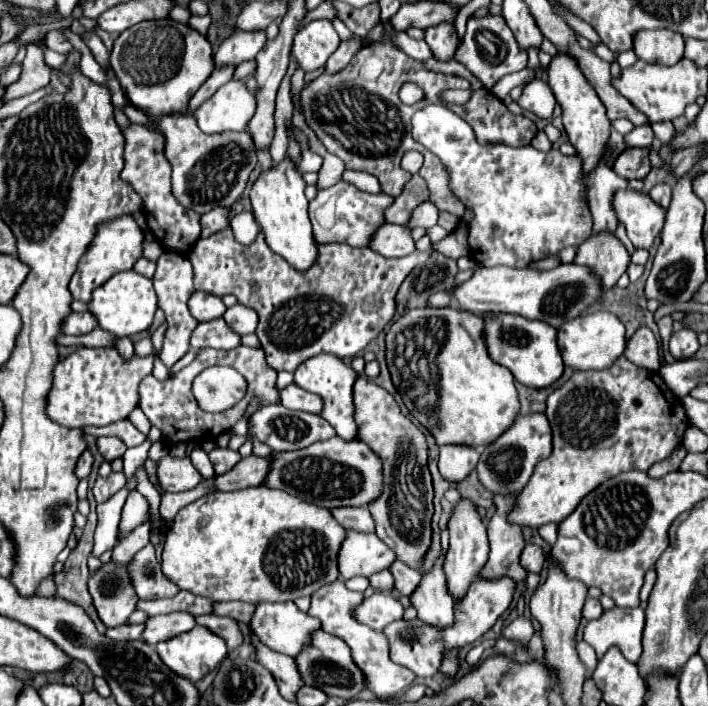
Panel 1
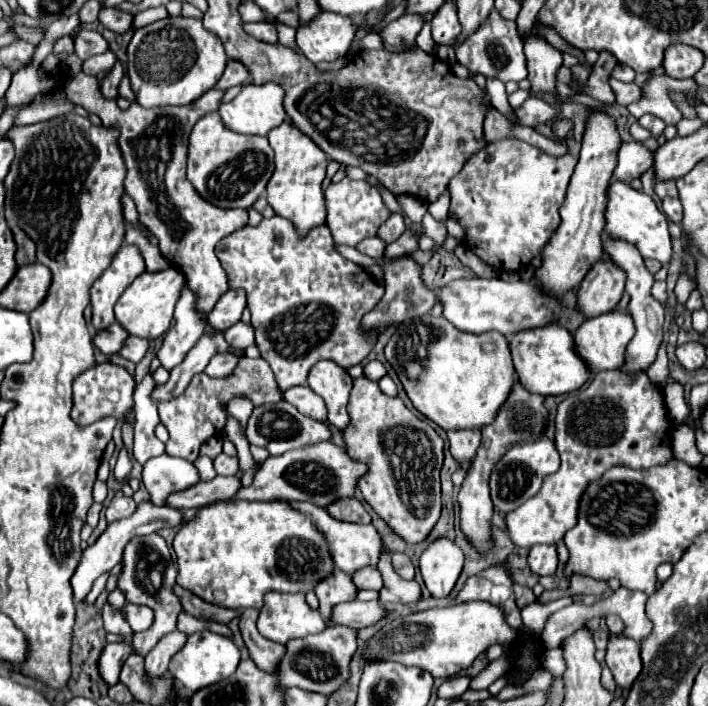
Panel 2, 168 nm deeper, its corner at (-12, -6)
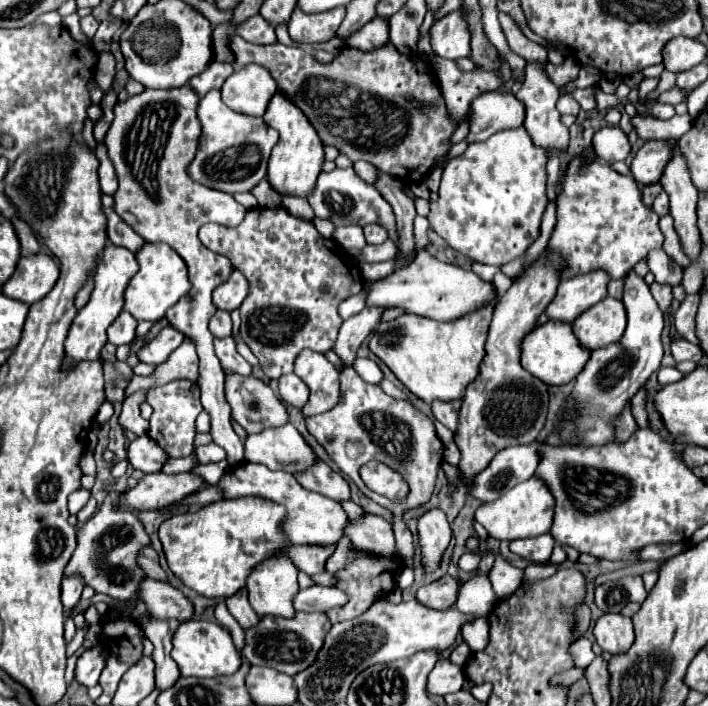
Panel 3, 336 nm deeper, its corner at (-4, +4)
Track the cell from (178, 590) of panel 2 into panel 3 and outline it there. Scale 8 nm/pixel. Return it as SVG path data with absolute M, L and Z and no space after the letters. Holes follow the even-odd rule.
M146 548L144 552L140 552L140 566L144 566L144 572L148 572L148 576L152 576L154 580L168 582L166 572L158 564L158 554L154 552L154 548Z

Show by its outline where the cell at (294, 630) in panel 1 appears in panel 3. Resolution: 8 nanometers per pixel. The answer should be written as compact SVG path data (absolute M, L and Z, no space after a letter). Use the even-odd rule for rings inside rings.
M272 556L272 560L258 564L246 584L254 612L258 616L292 618L296 614L294 596L298 594L296 574L298 570L288 556Z

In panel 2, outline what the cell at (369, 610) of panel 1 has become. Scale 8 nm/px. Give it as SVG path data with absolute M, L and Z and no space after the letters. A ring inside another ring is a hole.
M352 600L352 602L336 604L332 608L332 622L334 624L352 626L352 628L358 628L358 630L376 624L384 616L386 616L386 612L382 610L378 600L370 600L370 602Z

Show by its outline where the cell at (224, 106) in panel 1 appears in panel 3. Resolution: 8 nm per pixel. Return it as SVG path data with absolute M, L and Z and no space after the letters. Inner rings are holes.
M250 64L238 68L222 84L222 102L240 114L246 116L264 116L268 102L278 92L276 82L272 80L266 68Z

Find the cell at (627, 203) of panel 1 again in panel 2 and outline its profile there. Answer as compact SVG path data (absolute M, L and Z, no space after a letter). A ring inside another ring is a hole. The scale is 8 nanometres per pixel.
M612 180L608 184L604 236L630 242L632 246L638 248L638 252L642 254L644 260L652 258L662 264L668 264L672 258L672 242L670 242L670 234L668 234L666 216L656 208L654 200L648 194L634 190L630 184L624 184L620 180Z

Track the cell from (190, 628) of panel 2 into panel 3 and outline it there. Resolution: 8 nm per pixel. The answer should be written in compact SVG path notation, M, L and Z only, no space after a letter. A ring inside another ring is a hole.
M152 578L144 580L144 596L140 596L148 610L158 620L178 620L186 622L194 616L194 604L174 586L160 584Z

